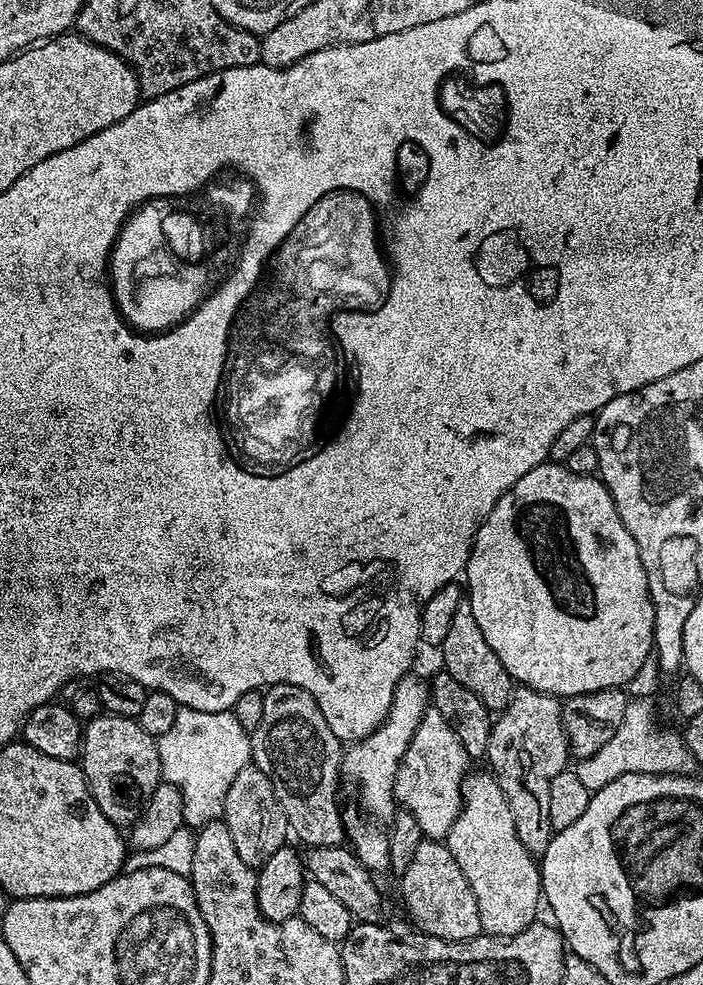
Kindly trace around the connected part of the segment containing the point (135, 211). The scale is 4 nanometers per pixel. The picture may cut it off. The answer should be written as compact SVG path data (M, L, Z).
M232 174L229 180L217 179L198 190L189 192L152 192L152 196L140 196L136 204L124 208L124 216L112 224L112 240L108 240L108 252L104 252L104 268L100 268L100 280L104 280L104 292L108 292L108 304L120 320L120 328L136 340L164 340L172 332L180 332L188 320L196 320L212 296L220 296L228 288L228 280L236 276L244 252L248 252L250 229L260 220L257 207L257 190L243 174Z

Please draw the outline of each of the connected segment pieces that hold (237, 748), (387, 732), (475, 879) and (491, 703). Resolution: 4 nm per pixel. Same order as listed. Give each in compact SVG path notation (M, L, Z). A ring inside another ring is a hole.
M180 708L174 718L174 725L166 734L157 737L159 762L161 767L187 767L195 763L215 762L232 764L236 771L249 767L252 756L251 735L245 730L238 718L229 711L198 711L193 708Z
M416 674L403 676L392 695L392 708L384 723L378 726L366 739L355 741L352 748L343 753L342 772L356 783L360 791L359 807L369 817L380 822L391 821L398 808L394 803L394 778L398 766L402 762L402 754L406 754L406 746L410 738L414 738L414 730L418 730L418 722L422 722L424 709L430 704L430 684L427 679L419 680Z
M472 770L464 777L464 802L454 826L450 826L446 843L454 862L466 874L470 890L474 890L481 929L487 935L507 938L537 923L536 911L542 908L540 869L537 857L528 853L518 838L514 814L510 814L510 802L506 802L502 786L498 786L491 771L483 771Z
M461 602L458 606L454 619L450 622L450 631L446 633L446 642L439 645L438 652L444 655L443 671L454 674L454 678L458 678L458 682L462 682L466 690L478 694L486 707L490 710L503 710L508 705L514 691L513 678L506 666L498 662L498 654L490 650L490 645L474 618L474 610L470 610L466 602Z

